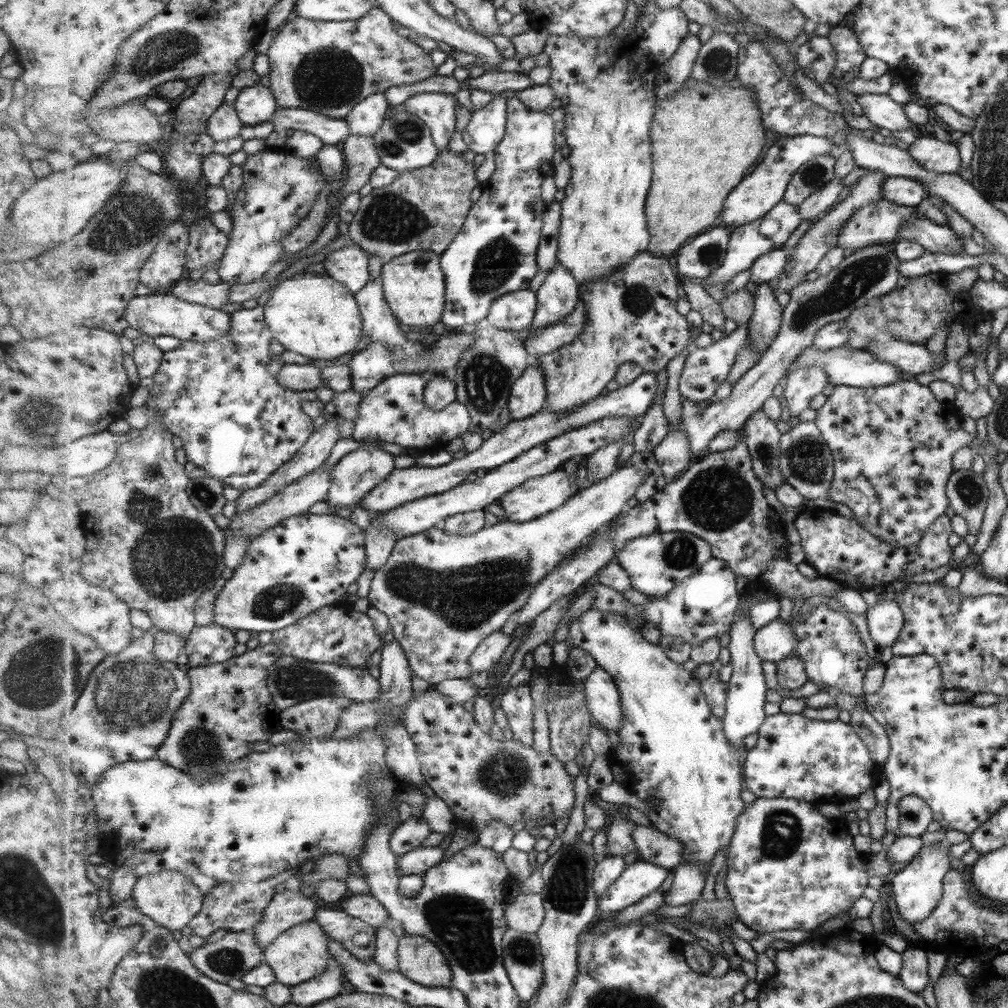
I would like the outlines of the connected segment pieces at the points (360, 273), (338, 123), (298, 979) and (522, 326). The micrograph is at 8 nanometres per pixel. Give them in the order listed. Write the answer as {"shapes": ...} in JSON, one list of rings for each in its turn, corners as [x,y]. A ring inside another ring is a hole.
{"shapes":[[[[354,243],[343,247],[326,256],[322,262],[329,276],[342,282],[353,294],[357,294],[369,281],[371,277],[369,266],[369,254],[361,246]]],[[[279,107],[272,119],[273,130],[265,138],[269,149],[284,149],[287,142],[286,130],[306,130],[316,134],[325,145],[335,145],[339,140],[345,141],[350,135],[346,119],[339,120],[303,108]]],[[[315,920],[293,926],[283,933],[275,942],[264,949],[264,960],[267,961],[275,971],[278,982],[287,986],[298,986],[303,982],[309,982],[312,978],[319,976],[329,964],[330,940],[323,927]]],[[[525,289],[508,292],[494,300],[488,322],[501,330],[519,332],[528,329],[538,310],[538,294]]]]}

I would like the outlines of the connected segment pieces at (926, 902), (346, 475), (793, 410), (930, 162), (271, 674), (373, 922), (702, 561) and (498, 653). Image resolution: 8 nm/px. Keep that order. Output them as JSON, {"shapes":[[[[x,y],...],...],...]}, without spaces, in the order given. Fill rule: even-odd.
{"shapes":[[[[934,842],[926,847],[921,847],[918,857],[909,860],[906,867],[897,871],[888,877],[890,892],[892,892],[892,900],[895,905],[895,912],[899,918],[903,918],[907,924],[915,924],[926,920],[938,905],[938,901],[942,898],[942,878],[951,868],[948,863],[948,848],[946,842]],[[937,843],[941,848],[931,851]]],[[[371,440],[372,445],[365,445],[343,456],[339,462],[336,463],[332,469],[332,475],[334,476],[334,485],[331,487],[330,495],[325,501],[330,508],[333,507],[354,507],[361,503],[365,496],[367,496],[372,490],[377,488],[378,484],[387,480],[391,473],[395,470],[395,456],[391,453],[382,450],[380,447],[374,445],[375,441]]],[[[806,366],[787,375],[783,395],[787,400],[788,412],[793,422],[807,410],[814,397],[821,395],[823,388],[830,384],[827,373],[816,366]]],[[[927,131],[919,133],[906,151],[915,165],[933,173],[957,173],[960,159],[956,144],[935,139]]],[[[287,655],[281,656],[269,667],[267,686],[270,687],[271,696],[280,713],[302,702],[335,694],[359,703],[366,700],[377,700],[382,689],[380,680],[373,678],[367,671],[367,667],[315,663]]],[[[350,894],[341,902],[341,909],[351,916],[364,920],[376,930],[390,921],[390,912],[372,894]]],[[[667,532],[639,537],[629,542],[619,553],[620,566],[631,576],[633,589],[649,597],[667,596],[687,578],[698,574],[701,568],[713,558],[711,544],[695,534]]],[[[497,631],[487,637],[471,657],[470,666],[472,666],[472,672],[491,671],[493,666],[501,661],[501,656],[505,654],[505,650],[514,640],[514,636],[515,634],[507,635]]]]}

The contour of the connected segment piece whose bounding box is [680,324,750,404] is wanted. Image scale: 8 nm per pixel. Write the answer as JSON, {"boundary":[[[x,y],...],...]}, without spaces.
{"boundary":[[[739,324],[729,335],[707,348],[698,348],[687,359],[684,371],[680,378],[680,393],[687,399],[697,403],[708,403],[713,398],[719,386],[728,380],[730,372],[734,369],[740,351],[749,339],[747,324]]]}

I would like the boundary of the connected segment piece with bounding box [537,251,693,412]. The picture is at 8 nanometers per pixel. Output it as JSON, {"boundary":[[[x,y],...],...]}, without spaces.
{"boundary":[[[643,252],[631,263],[594,282],[580,286],[581,299],[587,306],[588,323],[582,336],[571,345],[558,351],[540,356],[538,367],[546,378],[547,400],[544,408],[551,412],[568,412],[576,406],[601,397],[611,380],[616,380],[618,370],[626,362],[640,364],[646,372],[656,373],[663,370],[682,350],[688,347],[692,327],[685,315],[677,312],[679,297],[682,296],[682,279],[675,276],[668,258],[659,258]]]}

